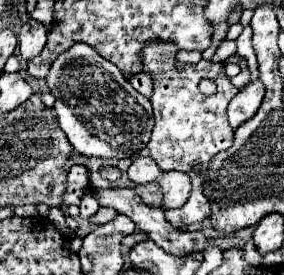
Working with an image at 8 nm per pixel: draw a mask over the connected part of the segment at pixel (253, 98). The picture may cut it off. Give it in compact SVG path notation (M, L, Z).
M261 79L247 83L245 87L239 89L239 93L233 97L233 101L229 103L229 109L227 109L229 123L233 129L237 129L241 123L245 123L245 119L249 119L251 115L257 113L263 95L265 95L265 87L263 87Z

